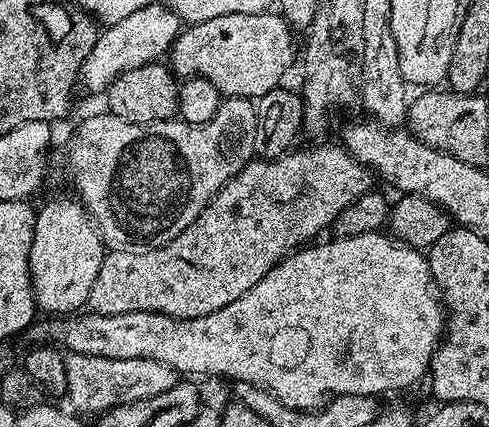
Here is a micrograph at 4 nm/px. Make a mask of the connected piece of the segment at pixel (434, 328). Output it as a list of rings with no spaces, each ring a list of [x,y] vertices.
[[[383,232],[362,234],[352,238],[332,237],[332,242],[320,241],[308,245],[287,255],[276,264],[268,274],[245,296],[237,296],[233,304],[225,304],[225,308],[217,308],[217,312],[209,312],[209,316],[196,318],[174,318],[157,312],[121,312],[120,314],[97,314],[79,312],[74,316],[43,316],[31,323],[25,331],[25,338],[31,344],[54,344],[64,351],[85,356],[101,356],[109,360],[155,360],[167,364],[179,376],[195,376],[191,374],[212,374],[215,378],[231,378],[235,382],[248,382],[254,386],[265,388],[281,404],[294,410],[318,410],[336,394],[356,394],[357,396],[384,396],[390,390],[403,390],[414,382],[428,377],[435,349],[445,333],[445,307],[434,282],[431,281],[431,269],[426,257],[420,251],[406,245]]]

